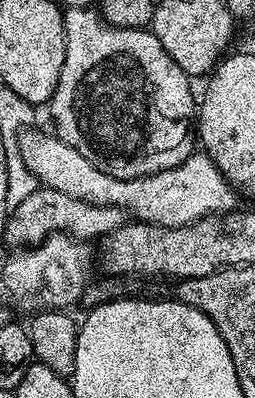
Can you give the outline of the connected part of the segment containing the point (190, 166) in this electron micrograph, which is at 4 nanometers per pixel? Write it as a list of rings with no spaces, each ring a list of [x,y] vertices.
[[[29,130],[21,138],[20,156],[37,181],[50,189],[58,189],[58,193],[67,193],[69,197],[78,197],[94,205],[117,207],[141,223],[156,223],[160,227],[181,227],[207,215],[223,215],[226,211],[237,210],[237,188],[228,182],[206,154],[193,153],[174,169],[123,179],[102,173],[102,169],[90,165],[78,149],[66,145],[55,134],[47,135],[36,130]]]

